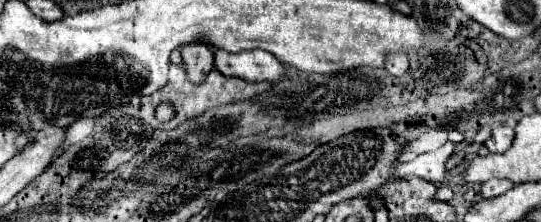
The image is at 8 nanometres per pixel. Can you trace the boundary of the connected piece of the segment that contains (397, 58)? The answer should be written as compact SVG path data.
M387 53L385 69L394 76L404 74L409 69L409 60L406 55L399 53Z

